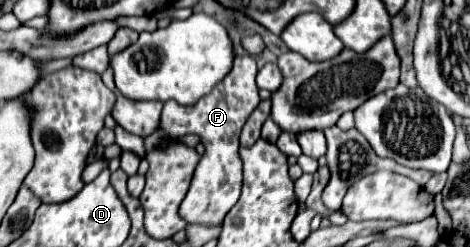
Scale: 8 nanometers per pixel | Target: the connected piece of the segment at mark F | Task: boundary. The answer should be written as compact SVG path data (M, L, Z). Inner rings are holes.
M237 56L231 72L215 86L215 90L211 90L211 94L203 96L199 102L191 106L179 106L173 100L169 100L163 108L163 114L161 114L163 132L167 132L171 138L197 134L201 144L205 146L205 154L197 164L197 170L191 180L191 188L179 208L179 214L189 224L195 224L195 222L217 224L239 200L241 180L243 180L243 162L239 158L239 134L249 114L261 102L255 76L257 76L255 58Z

